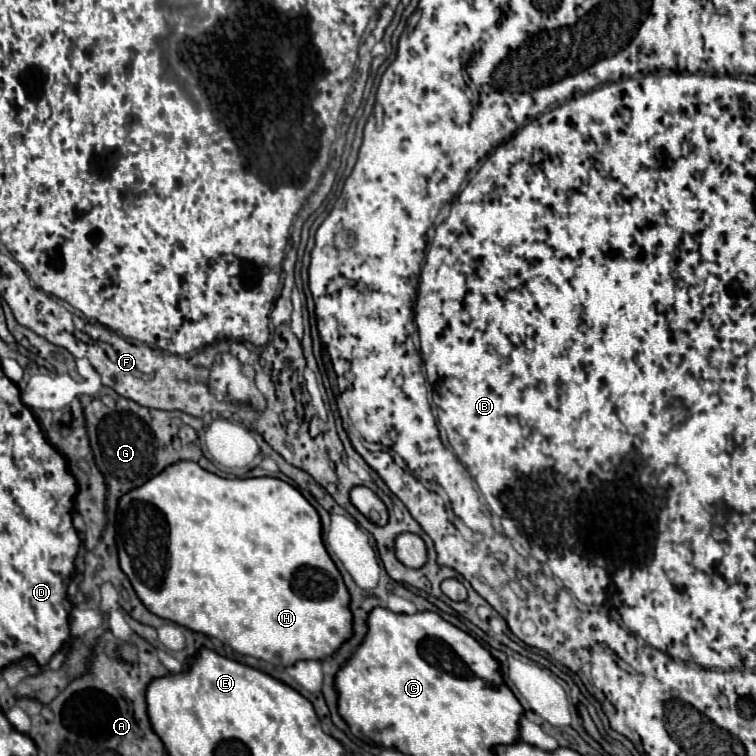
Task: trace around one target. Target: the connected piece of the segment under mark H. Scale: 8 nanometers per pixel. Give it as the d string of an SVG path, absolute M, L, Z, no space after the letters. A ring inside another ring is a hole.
M180 460L178 464L172 464L172 466L164 468L160 474L146 480L142 486L124 494L118 502L118 522L122 526L122 528L116 528L116 546L118 546L120 568L128 576L132 588L136 590L136 594L144 602L144 606L148 606L148 610L160 618L172 620L194 632L204 632L208 636L214 636L220 642L226 642L234 652L260 658L274 666L290 666L298 660L320 660L324 656L330 656L330 652L334 652L334 648L338 648L338 644L342 644L346 640L346 636L350 636L350 612L346 612L346 586L322 542L320 516L314 510L314 506L294 486L290 486L284 480L278 480L278 478L228 480L228 478L220 478L212 472L206 472L196 462ZM160 516L164 516L166 526L168 526L168 542L166 542L168 564L164 568L162 578L160 578Z

